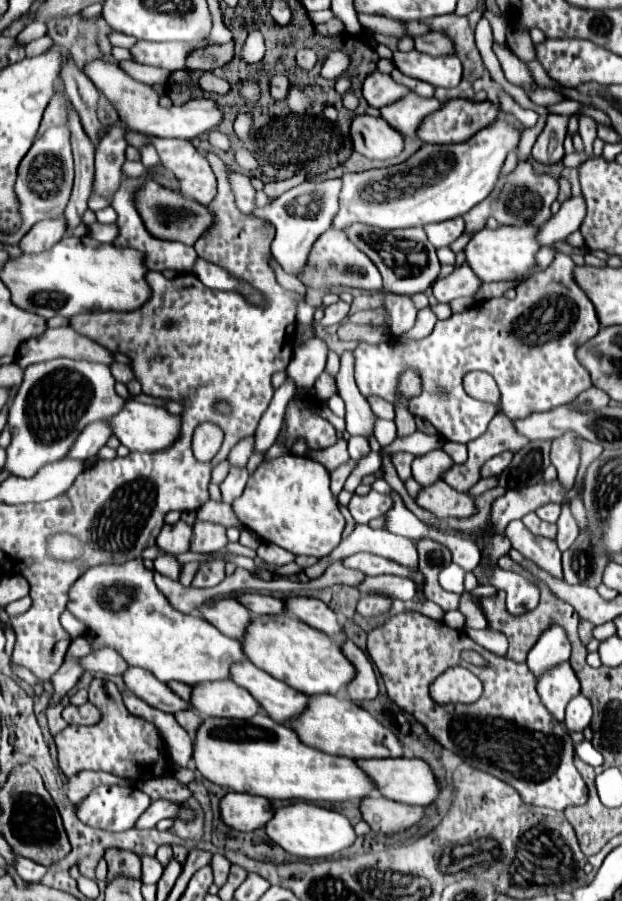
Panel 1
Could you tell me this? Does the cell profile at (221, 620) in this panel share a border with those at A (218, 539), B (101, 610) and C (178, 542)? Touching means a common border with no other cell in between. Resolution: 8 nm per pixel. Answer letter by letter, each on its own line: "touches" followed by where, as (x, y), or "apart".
A: apart
B: touches (217, 628)
C: apart

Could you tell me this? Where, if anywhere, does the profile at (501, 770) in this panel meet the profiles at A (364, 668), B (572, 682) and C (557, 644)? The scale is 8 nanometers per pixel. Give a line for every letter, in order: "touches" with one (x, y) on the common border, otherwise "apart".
A: touches (372, 663)
B: touches (543, 703)
C: touches (530, 669)

